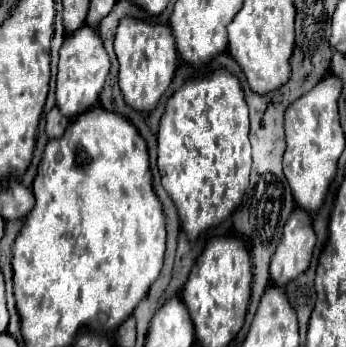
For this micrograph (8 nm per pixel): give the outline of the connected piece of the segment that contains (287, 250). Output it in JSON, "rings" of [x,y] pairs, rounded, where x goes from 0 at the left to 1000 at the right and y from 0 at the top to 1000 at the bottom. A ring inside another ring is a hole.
{"rings":[[[855,599],[838,640],[821,651],[815,697],[803,703],[803,720],[780,755],[780,813],[803,830],[827,830],[832,813],[879,790],[896,767],[908,703],[913,674],[902,663],[896,617]]]}

